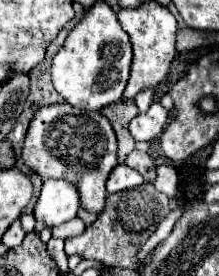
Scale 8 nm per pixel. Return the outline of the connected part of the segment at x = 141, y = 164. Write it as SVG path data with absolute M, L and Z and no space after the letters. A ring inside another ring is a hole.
M133 150L131 154L129 154L129 160L125 162L127 166L131 166L133 170L137 170L143 178L145 178L145 182L153 182L155 180L155 176L157 176L157 172L155 172L155 162L153 162L153 158L147 154L147 152L139 152L139 150Z

